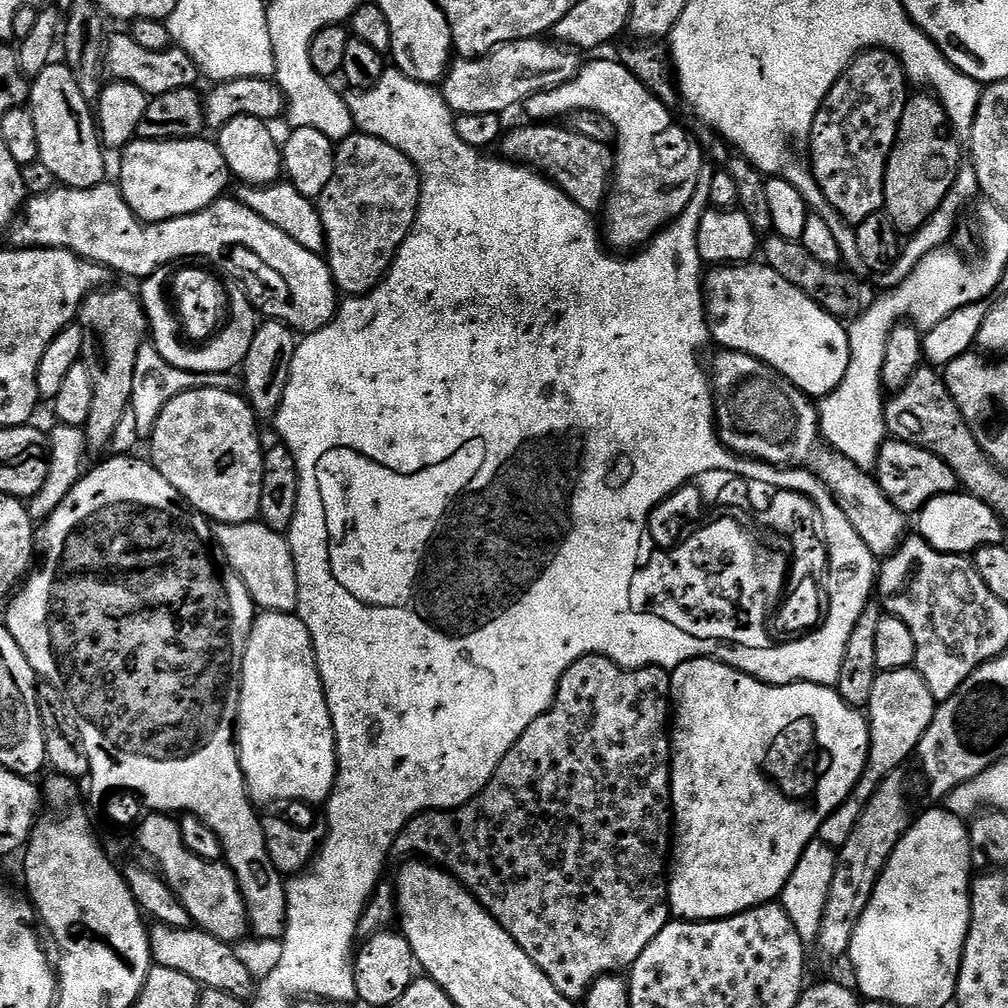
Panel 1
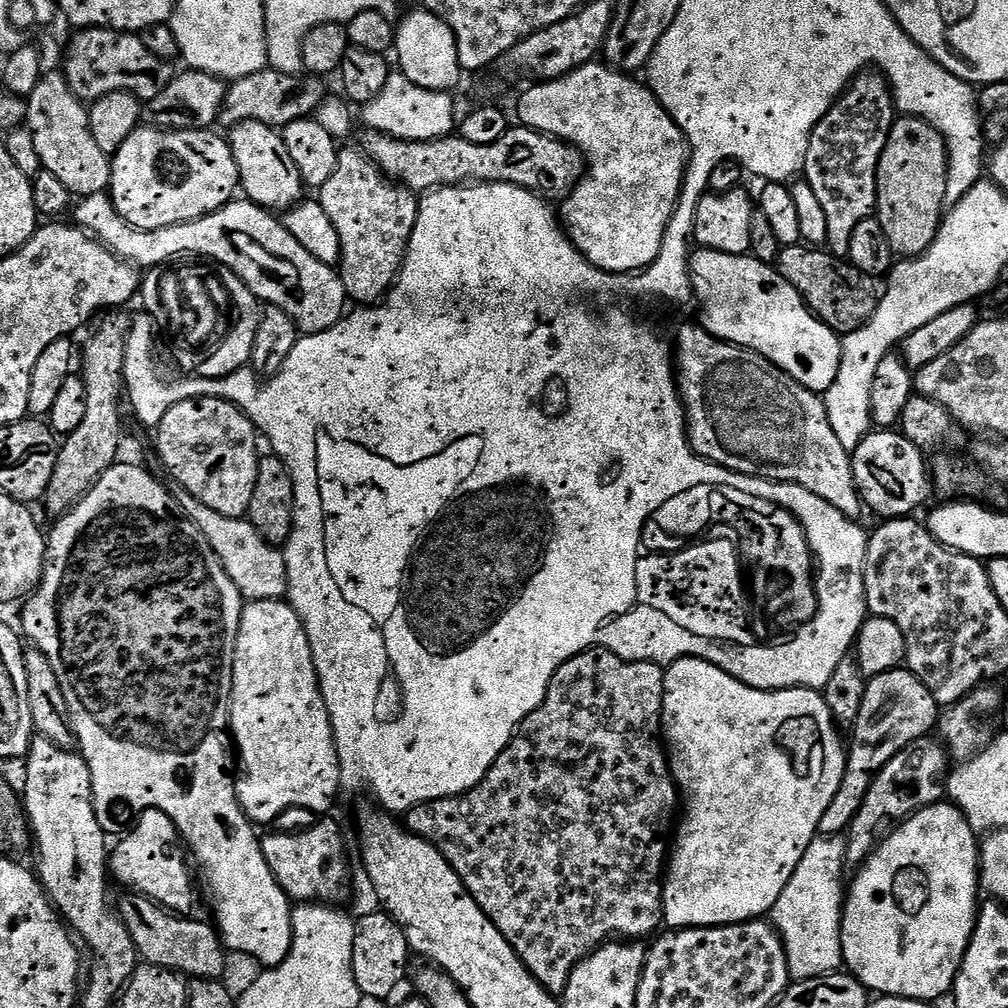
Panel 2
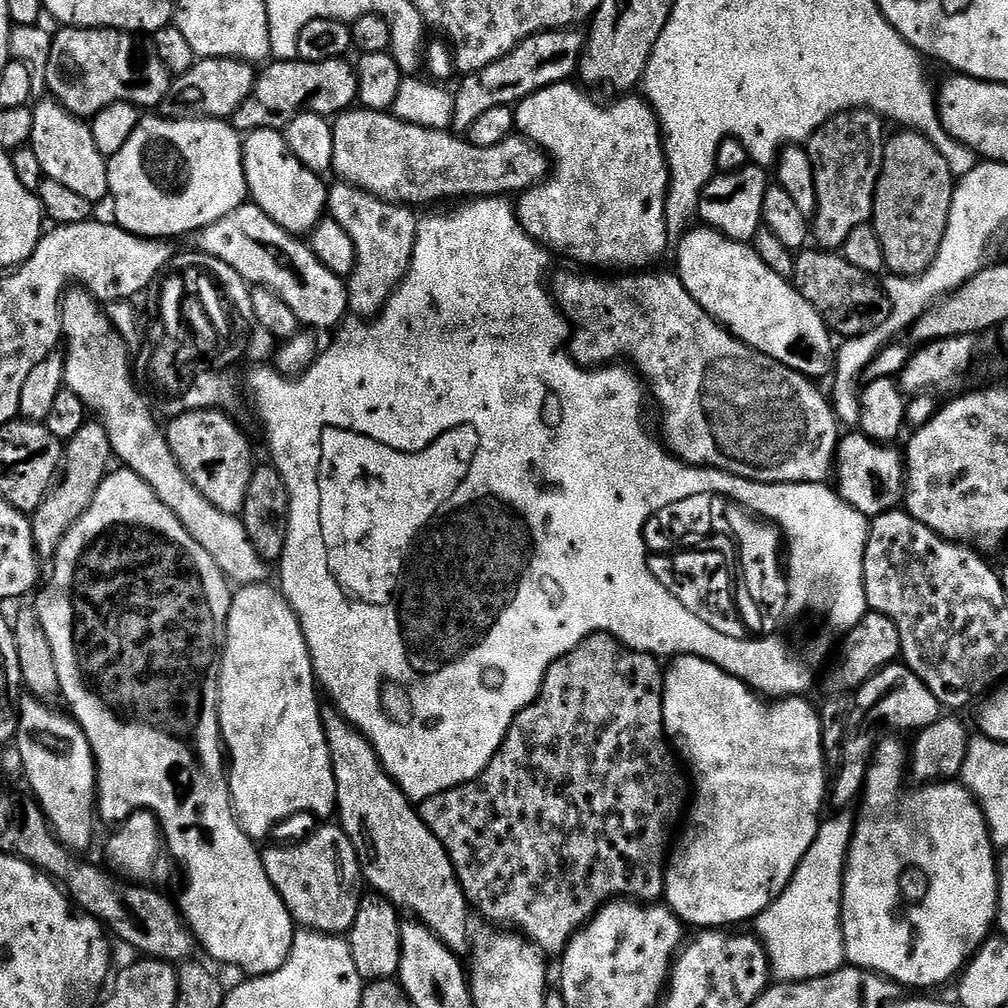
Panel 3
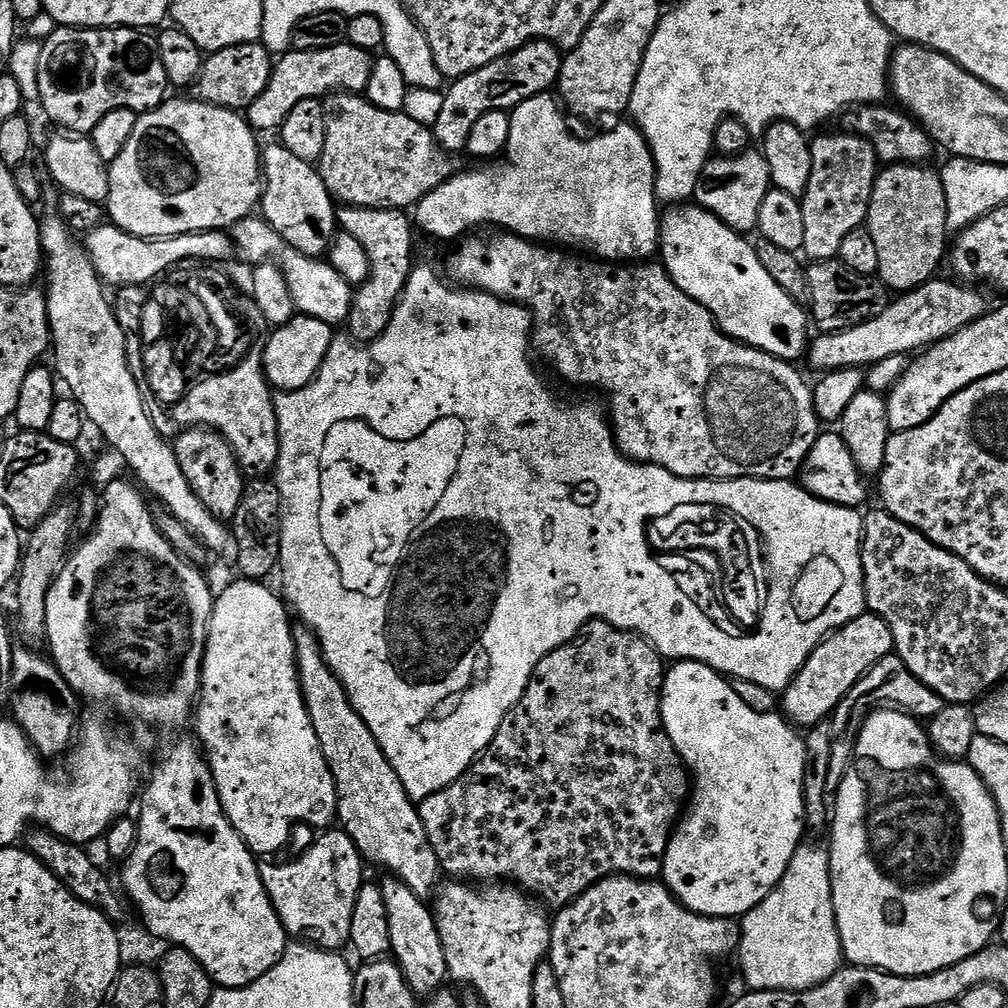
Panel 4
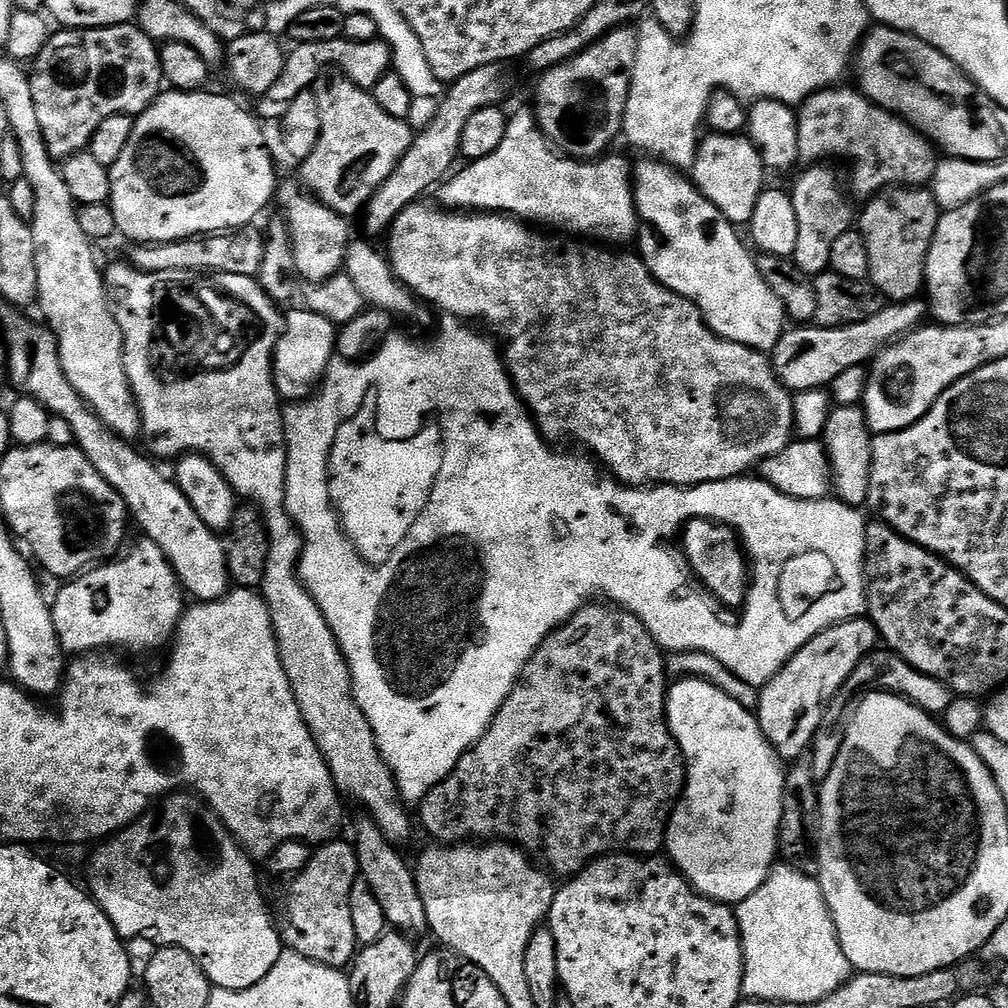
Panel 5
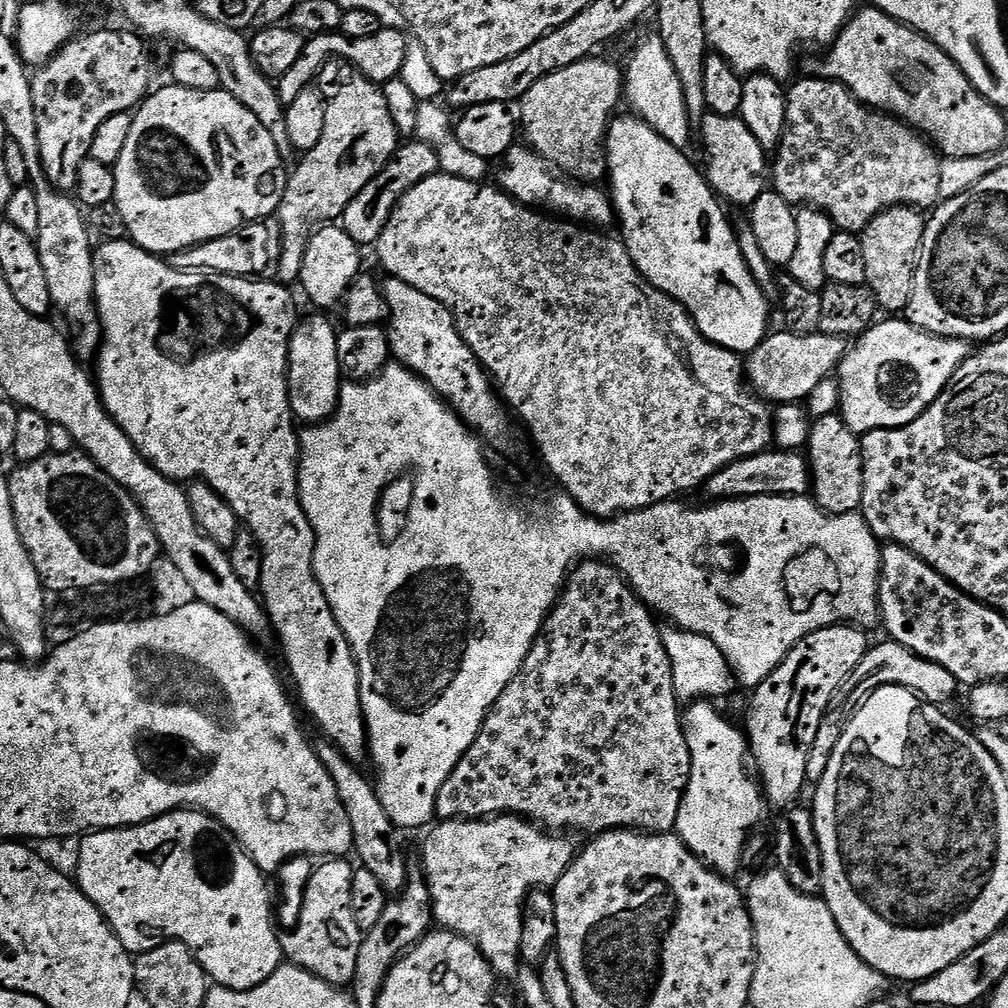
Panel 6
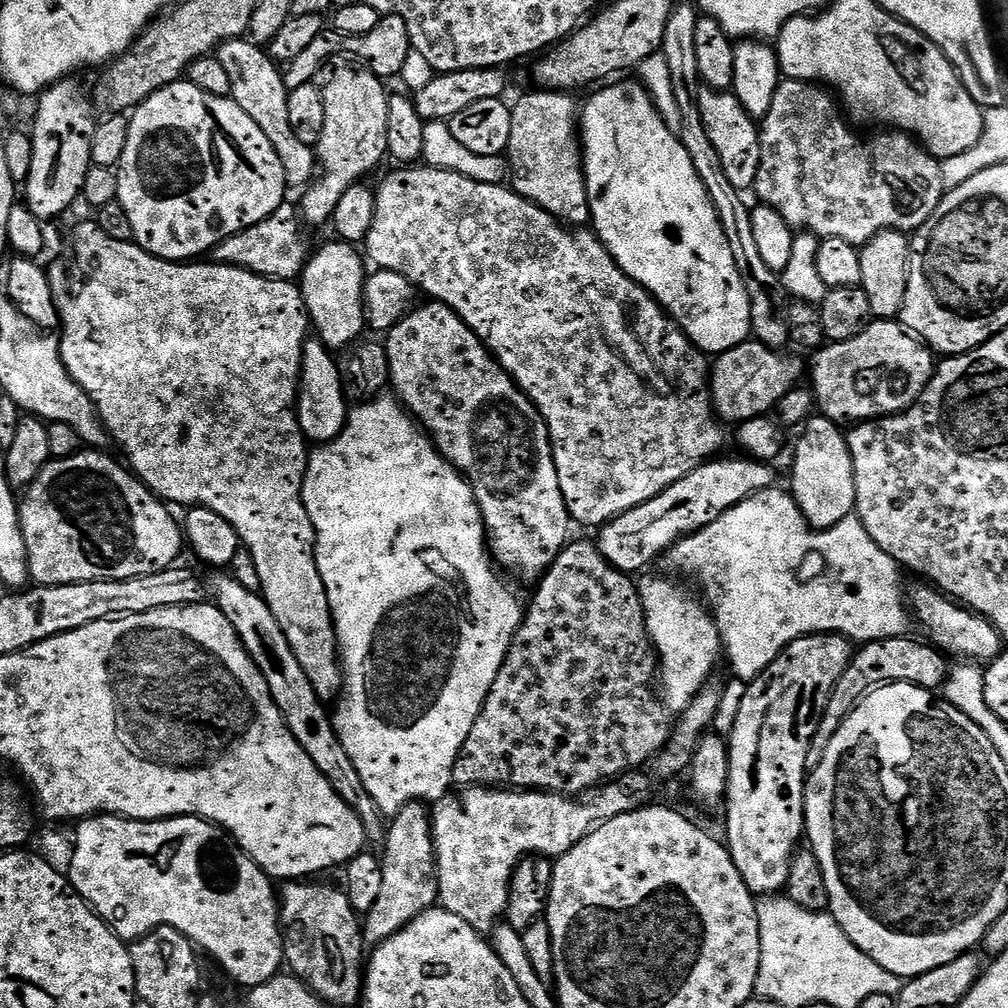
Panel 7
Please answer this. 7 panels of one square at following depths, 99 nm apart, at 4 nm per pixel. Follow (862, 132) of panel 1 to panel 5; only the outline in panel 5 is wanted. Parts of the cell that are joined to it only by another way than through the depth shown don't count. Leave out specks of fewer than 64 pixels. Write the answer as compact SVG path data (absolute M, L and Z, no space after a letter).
M824 162L805 167L805 172L797 178L796 185L790 188L794 210L798 214L798 246L794 259L809 278L829 271L832 244L838 242L842 234L853 231L854 228L854 212L852 216L849 193L840 189L840 176L832 168L835 167Z

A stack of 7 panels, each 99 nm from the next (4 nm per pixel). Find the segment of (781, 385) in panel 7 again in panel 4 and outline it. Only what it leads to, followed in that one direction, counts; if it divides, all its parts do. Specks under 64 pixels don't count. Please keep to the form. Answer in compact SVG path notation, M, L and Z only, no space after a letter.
M933 278L912 292L897 295L888 308L882 310L882 314L878 314L878 318L872 318L870 322L862 322L841 332L817 335L817 340L815 337L811 341L806 360L809 360L820 374L836 372L839 368L864 370L882 362L882 358L919 353L988 315L990 303L988 304L987 298L980 293L983 291L979 287L965 286L955 279L940 279Z

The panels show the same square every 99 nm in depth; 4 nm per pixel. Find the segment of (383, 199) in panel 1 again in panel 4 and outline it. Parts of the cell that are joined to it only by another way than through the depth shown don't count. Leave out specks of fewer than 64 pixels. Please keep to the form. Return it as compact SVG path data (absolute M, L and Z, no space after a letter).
M353 204L339 209L338 224L343 231L358 238L359 244L366 250L368 278L355 289L346 328L352 331L349 332L351 339L363 345L371 344L383 334L386 326L390 326L390 318L412 273L414 224L409 213L399 208L359 208Z

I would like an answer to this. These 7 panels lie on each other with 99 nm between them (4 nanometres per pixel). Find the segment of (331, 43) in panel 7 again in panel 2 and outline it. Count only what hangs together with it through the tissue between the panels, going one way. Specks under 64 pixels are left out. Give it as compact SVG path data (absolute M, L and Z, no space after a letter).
M271 66L263 68L258 74L233 80L228 87L228 94L220 111L219 127L231 130L242 122L253 120L271 128L283 130L290 122L303 120L320 111L321 105L326 100L324 84L323 79L311 74L291 76Z

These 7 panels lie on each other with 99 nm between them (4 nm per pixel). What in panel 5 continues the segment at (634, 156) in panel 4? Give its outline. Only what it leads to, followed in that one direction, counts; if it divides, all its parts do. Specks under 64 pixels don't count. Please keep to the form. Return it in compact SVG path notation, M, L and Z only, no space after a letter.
M535 111L512 112L506 138L494 154L465 163L464 169L453 171L439 185L439 203L448 210L467 210L469 213L491 212L519 218L536 226L549 224L549 229L576 238L587 238L604 246L628 246L638 236L642 221L637 215L634 191L634 168L624 156L605 154L594 160L578 160L561 154L545 135Z

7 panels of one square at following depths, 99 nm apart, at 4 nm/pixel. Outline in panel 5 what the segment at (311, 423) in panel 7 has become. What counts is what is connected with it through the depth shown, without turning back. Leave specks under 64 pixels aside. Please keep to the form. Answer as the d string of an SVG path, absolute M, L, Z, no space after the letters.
M304 306L283 317L282 331L276 340L276 353L272 359L272 373L276 388L285 401L307 400L316 391L329 362L334 359L337 331L337 325Z

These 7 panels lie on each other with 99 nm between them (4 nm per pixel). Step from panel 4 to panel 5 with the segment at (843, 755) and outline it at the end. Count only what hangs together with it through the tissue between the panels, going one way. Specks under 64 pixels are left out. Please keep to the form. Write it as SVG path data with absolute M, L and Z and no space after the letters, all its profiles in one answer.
M873 650L856 667L854 674L850 674L850 678L846 678L846 682L840 687L838 694L830 702L830 706L820 723L820 729L816 731L816 736L812 739L810 759L812 762L812 773L818 782L824 781L830 774L830 770L834 770L834 762L838 758L838 750L842 750L844 733L848 731L850 713L853 711L857 701L867 696L868 693L890 692L902 696L906 700L911 700L923 712L933 714L942 714L952 705L954 693L948 685L943 684L938 678L932 678L930 674L922 674L922 670L910 666L910 662L906 662L896 655L895 652L891 650L880 651Z

